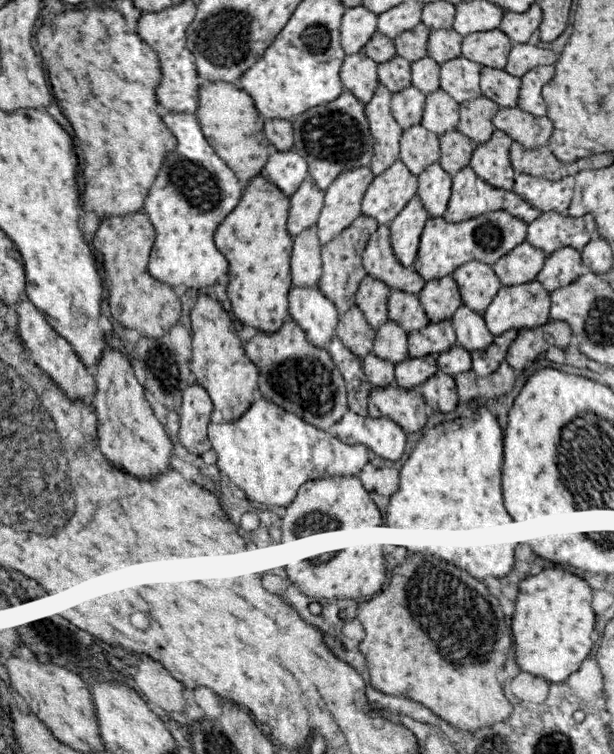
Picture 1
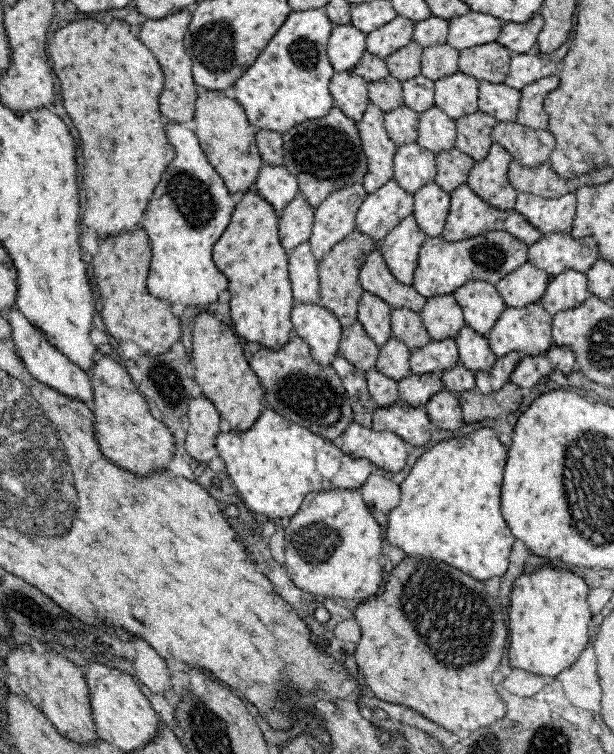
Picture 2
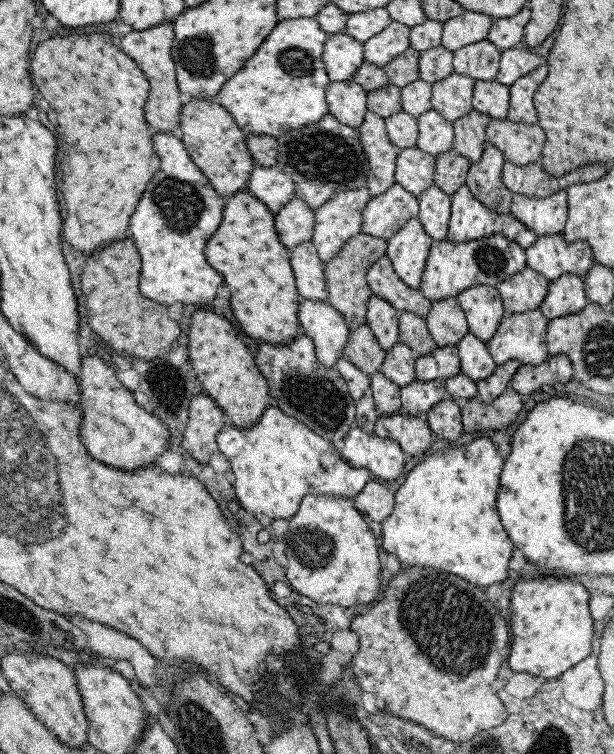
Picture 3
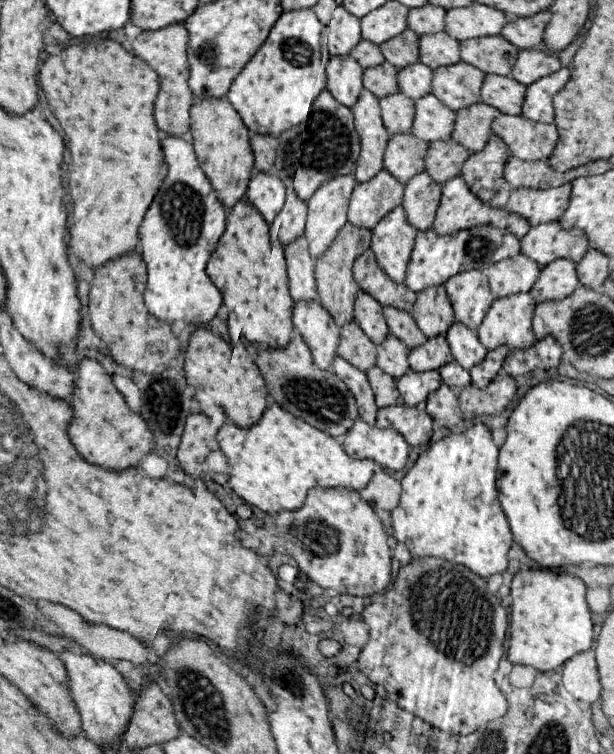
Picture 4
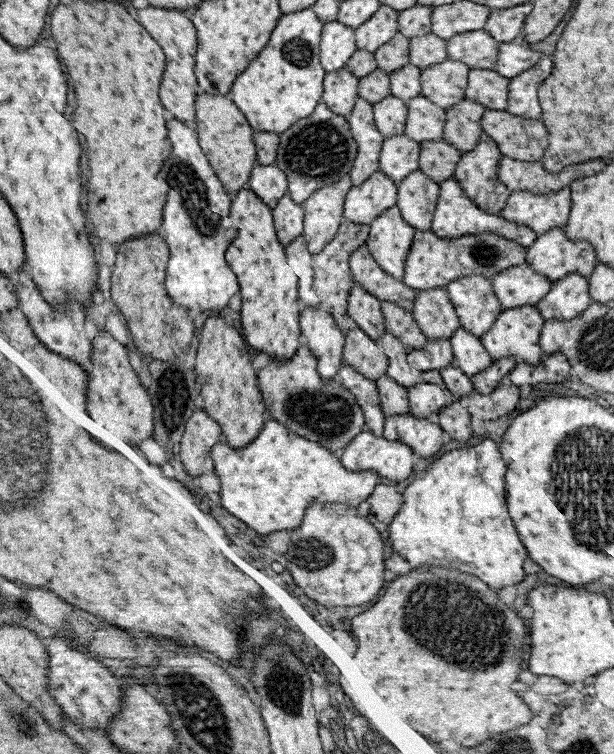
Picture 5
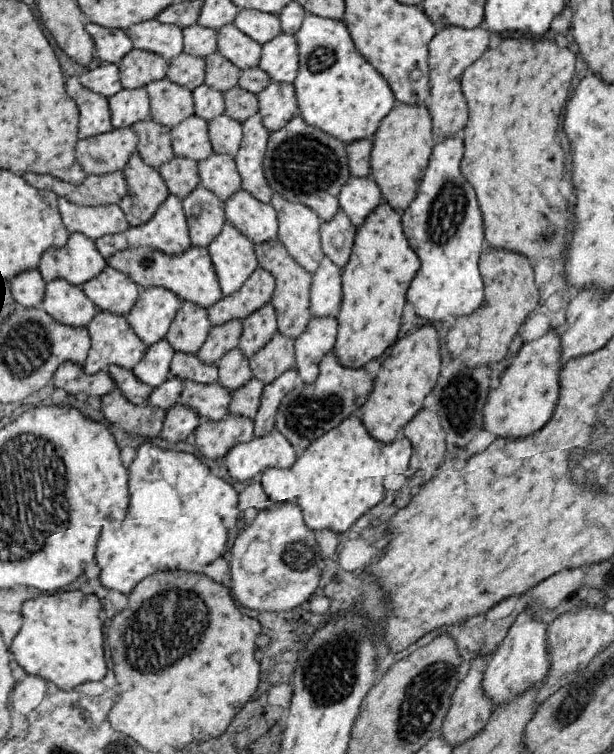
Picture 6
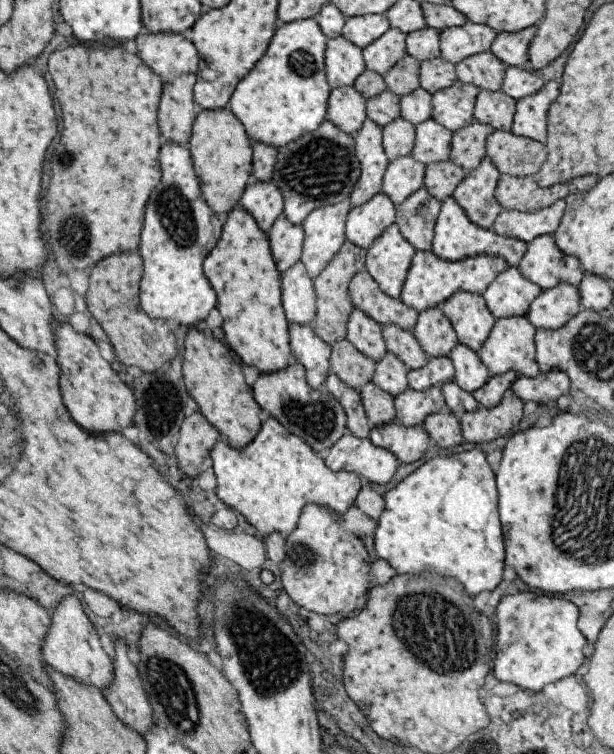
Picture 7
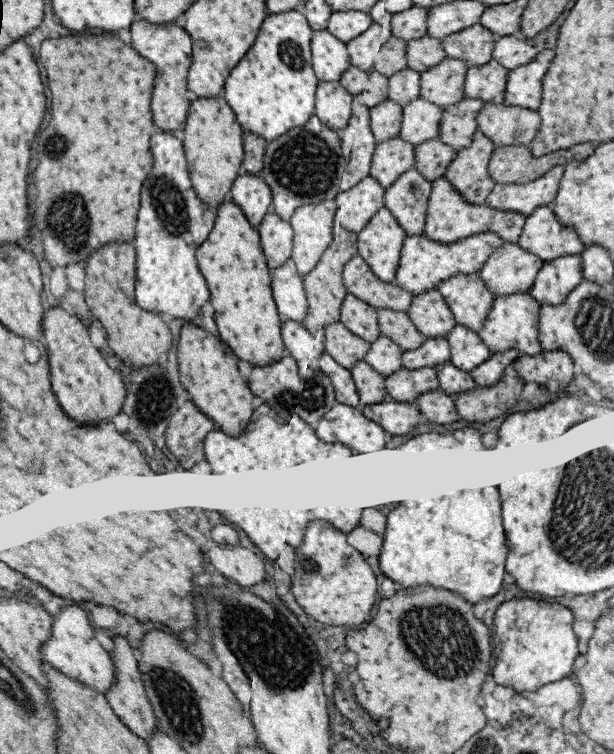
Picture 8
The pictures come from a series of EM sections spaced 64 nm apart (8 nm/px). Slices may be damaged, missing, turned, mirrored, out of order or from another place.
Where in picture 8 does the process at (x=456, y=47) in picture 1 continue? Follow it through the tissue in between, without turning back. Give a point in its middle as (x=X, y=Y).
(x=423, y=53)

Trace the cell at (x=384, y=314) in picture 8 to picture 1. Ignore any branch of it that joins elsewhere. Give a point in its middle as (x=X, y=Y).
(x=404, y=309)

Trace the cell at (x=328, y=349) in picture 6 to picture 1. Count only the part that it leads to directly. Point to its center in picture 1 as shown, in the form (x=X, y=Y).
(x=308, y=307)

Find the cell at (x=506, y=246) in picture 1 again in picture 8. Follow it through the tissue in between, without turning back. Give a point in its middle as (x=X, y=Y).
(x=423, y=265)

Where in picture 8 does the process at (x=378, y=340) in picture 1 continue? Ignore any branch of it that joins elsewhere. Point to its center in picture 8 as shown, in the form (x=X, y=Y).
(x=383, y=356)

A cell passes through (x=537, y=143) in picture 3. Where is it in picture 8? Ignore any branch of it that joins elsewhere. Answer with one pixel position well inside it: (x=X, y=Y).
(x=507, y=126)

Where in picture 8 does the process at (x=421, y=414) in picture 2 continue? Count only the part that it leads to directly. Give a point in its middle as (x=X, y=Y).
(x=399, y=419)

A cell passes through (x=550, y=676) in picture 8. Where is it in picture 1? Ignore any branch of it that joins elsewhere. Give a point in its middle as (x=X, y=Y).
(x=553, y=621)

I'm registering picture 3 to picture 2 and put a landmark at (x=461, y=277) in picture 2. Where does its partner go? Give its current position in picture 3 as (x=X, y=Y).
(x=467, y=279)

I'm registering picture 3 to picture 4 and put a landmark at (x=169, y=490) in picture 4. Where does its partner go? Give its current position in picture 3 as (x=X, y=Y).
(x=175, y=481)

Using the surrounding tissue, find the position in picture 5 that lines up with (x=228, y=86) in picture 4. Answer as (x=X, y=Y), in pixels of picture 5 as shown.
(x=231, y=83)

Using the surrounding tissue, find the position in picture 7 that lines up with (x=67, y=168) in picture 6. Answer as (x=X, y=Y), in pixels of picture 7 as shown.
(x=557, y=169)

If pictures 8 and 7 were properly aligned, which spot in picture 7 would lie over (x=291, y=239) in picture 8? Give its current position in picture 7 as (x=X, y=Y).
(x=300, y=244)

